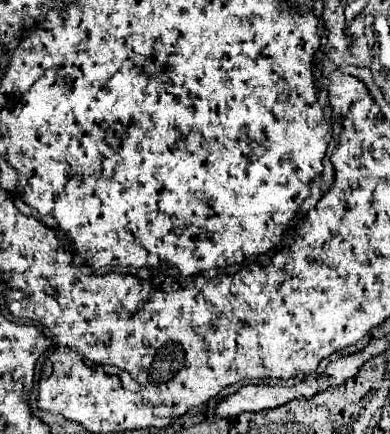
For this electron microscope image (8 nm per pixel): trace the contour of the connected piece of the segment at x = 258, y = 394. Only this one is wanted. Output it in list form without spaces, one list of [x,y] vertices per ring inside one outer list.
[[[307,377],[295,385],[243,385],[235,395],[223,399],[217,405],[215,413],[217,417],[235,417],[245,411],[257,413],[275,409],[295,399],[311,399],[317,393],[321,393],[317,377]]]

